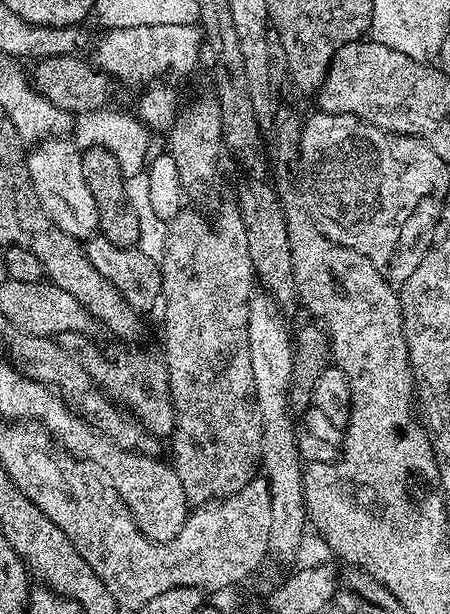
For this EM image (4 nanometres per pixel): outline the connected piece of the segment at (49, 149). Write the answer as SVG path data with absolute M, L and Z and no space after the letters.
M63 137L36 143L27 154L27 172L31 176L35 196L39 196L39 204L49 219L73 238L88 240L98 233L99 208L95 208L87 180L83 180L83 160L78 143L69 141L68 137Z

